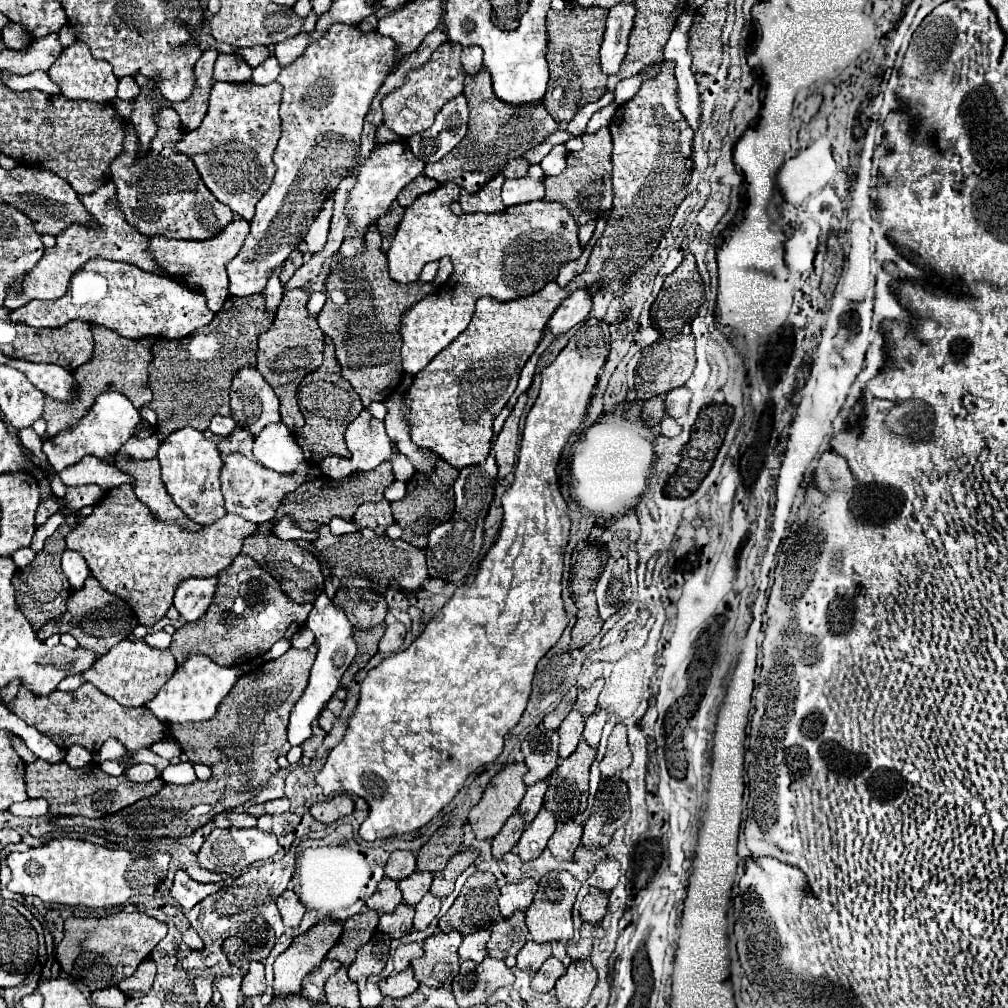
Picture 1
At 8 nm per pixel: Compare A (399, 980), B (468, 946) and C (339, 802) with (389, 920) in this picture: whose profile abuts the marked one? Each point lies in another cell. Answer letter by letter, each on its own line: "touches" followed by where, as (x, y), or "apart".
A: apart
B: apart
C: apart

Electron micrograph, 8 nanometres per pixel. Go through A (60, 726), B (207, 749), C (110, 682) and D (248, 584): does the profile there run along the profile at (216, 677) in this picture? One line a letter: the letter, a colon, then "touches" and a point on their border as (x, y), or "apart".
A: touches (155, 715)
B: touches (216, 709)
C: touches (162, 685)
D: touches (222, 665)

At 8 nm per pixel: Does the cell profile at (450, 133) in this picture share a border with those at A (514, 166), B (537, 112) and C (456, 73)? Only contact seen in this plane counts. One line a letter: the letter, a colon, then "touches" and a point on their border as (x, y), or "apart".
A: apart
B: touches (465, 134)
C: touches (434, 117)

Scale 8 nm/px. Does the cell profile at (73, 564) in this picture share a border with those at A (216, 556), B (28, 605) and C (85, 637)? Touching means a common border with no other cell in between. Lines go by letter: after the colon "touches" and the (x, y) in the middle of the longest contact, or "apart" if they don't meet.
A: touches (83, 557)
B: touches (63, 571)
C: touches (83, 583)

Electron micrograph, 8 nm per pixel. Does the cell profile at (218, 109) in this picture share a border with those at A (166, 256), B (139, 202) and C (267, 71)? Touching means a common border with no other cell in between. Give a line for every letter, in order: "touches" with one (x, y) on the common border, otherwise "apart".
A: touches (241, 217)
B: touches (200, 175)
C: touches (261, 84)

